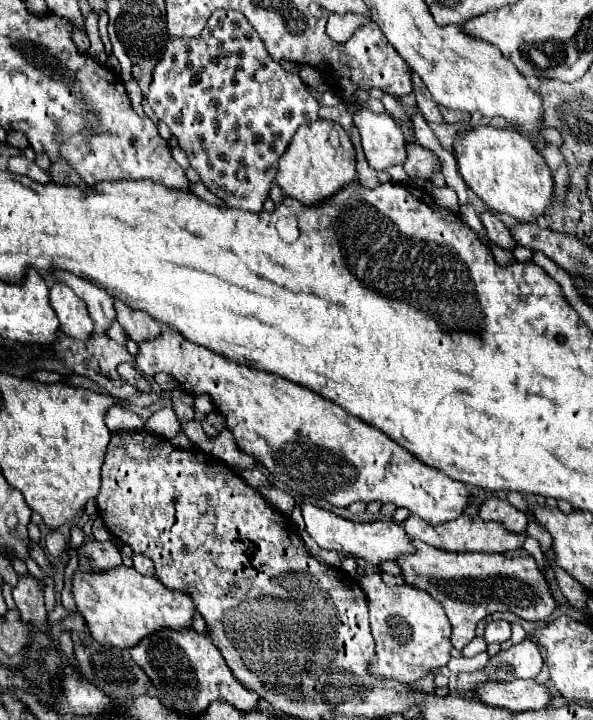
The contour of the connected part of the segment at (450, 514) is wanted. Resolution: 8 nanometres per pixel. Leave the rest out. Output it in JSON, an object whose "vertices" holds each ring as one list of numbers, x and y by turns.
{"vertices":[[168,326,160,332,160,336,138,342,138,354,134,356,136,368,144,376,154,376,158,372,174,376,180,386,186,392,192,394,208,394,214,402,214,408,226,418,228,430,234,434,238,446,242,452,252,454,252,458,264,466,274,480,288,486,290,490,296,490,304,496,322,498,334,506,350,506,352,502,372,502,378,500,382,504,392,502,396,506,408,508,412,514,424,518,428,524,444,524,448,520,454,520,462,514,462,510,468,506,468,486,460,484,444,472,436,468,428,468,424,462,416,460,410,452,404,452,394,440,390,440,384,432,378,428,362,422,360,418,348,414,334,402,326,400,324,396,298,386,286,378,280,378,276,374,254,370,250,366,240,366,204,346,198,346,184,338,176,328]]}

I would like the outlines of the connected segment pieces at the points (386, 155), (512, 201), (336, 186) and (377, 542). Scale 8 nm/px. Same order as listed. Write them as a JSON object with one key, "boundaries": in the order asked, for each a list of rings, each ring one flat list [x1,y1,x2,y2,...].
{"boundaries":[[[366,108,354,114,354,124,362,136,362,148,368,164,374,170,388,170,390,166,404,164,406,138,398,122,384,114,374,114]],[[478,126,462,132,456,138,454,156,468,188,492,212,508,214,520,222,532,222,536,216,544,214,552,198,554,182,544,158,524,134,492,126]],[[316,120,300,126,288,150,280,158,276,184,284,190,284,194,300,200,300,204,322,204,328,196,334,196,340,188,344,188,344,184,352,182,356,182,356,152,346,130,328,120]],[[302,504,300,510,304,516,306,532,316,540,316,544,320,548,344,550,352,556,372,562,374,566,378,566,378,562,382,562,382,560,396,560,402,554,414,552,414,546,410,544,404,528,392,520,376,520,376,522,366,522,366,524,350,522,350,520,344,520,344,518,336,516,334,512,318,508,314,504]]]}

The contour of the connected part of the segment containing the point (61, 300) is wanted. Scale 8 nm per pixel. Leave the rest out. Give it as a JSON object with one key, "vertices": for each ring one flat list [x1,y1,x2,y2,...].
{"vertices":[[56,282,50,290,50,304,60,320,60,330,76,340,86,340,94,332,94,322,80,300,66,284]]}

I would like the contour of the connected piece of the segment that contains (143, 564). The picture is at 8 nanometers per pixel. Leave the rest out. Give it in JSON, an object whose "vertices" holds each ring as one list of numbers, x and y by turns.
{"vertices":[[134,554,132,560,134,560,134,570,138,570,140,574,144,574,144,576,152,576,154,574,154,564,152,564,150,558,146,558,142,554]]}

